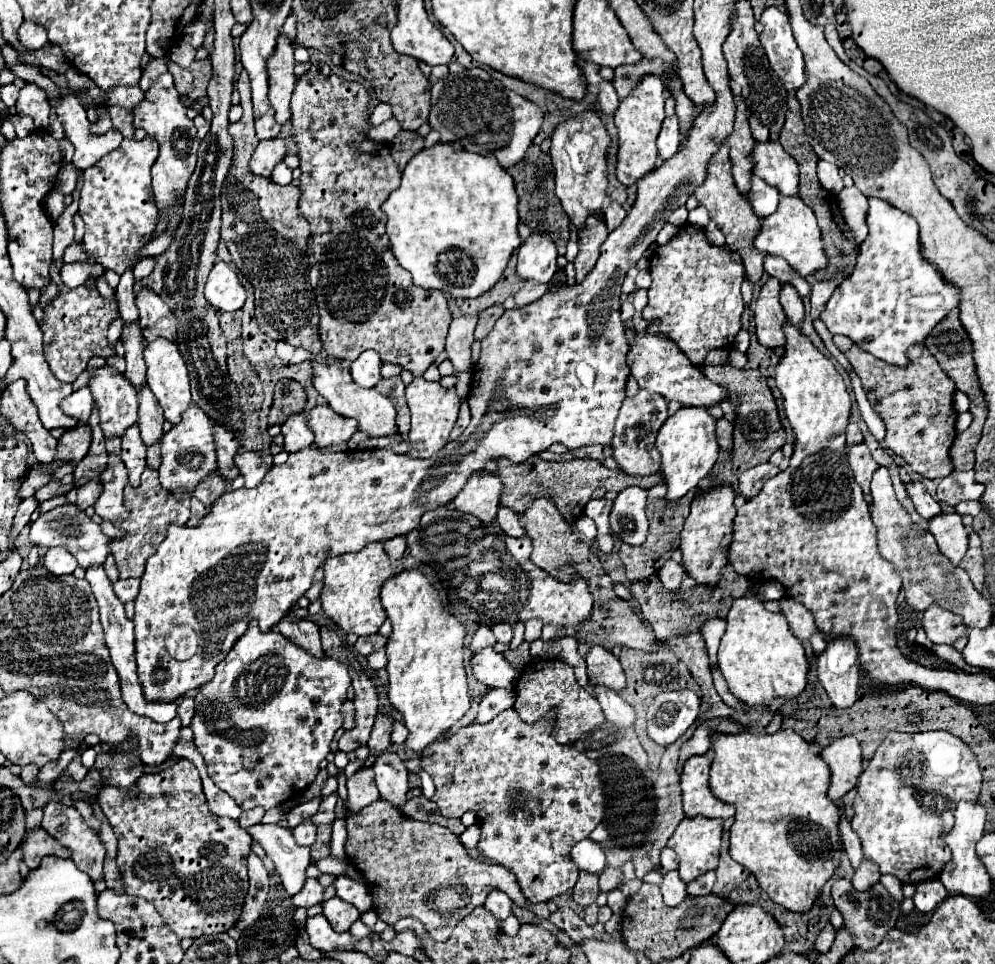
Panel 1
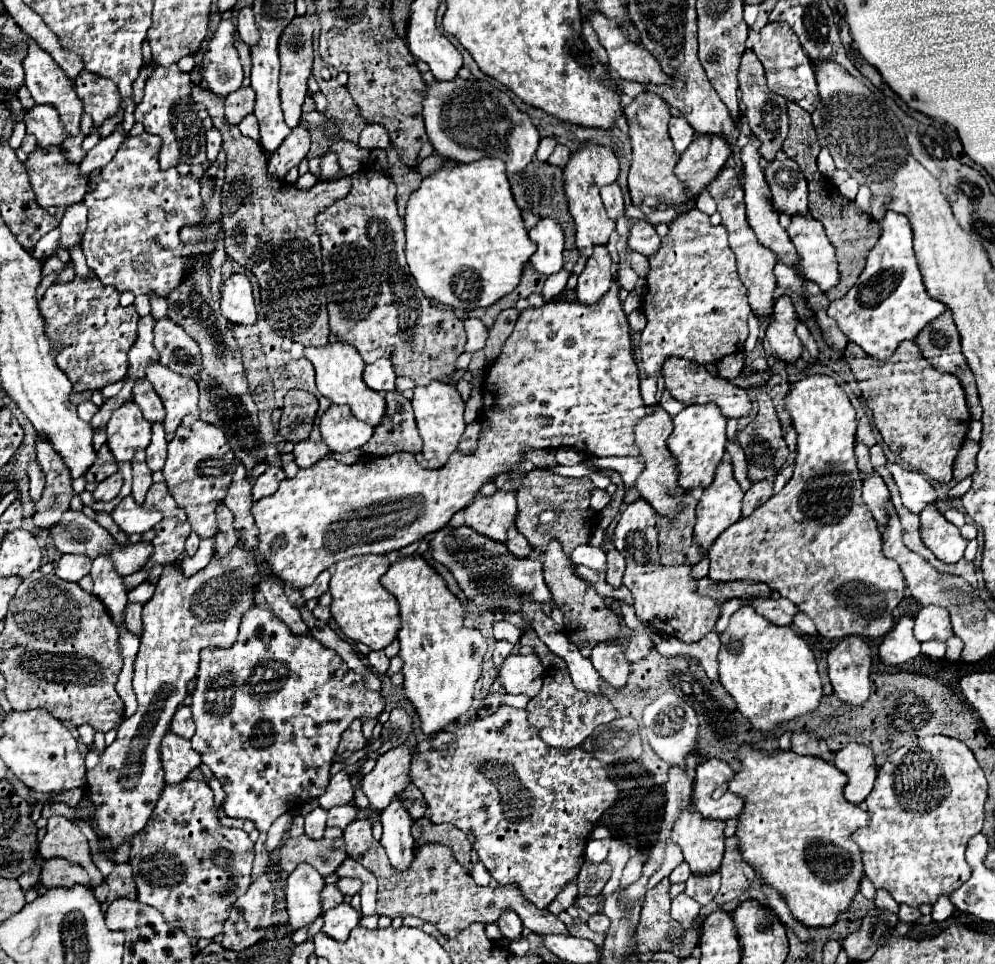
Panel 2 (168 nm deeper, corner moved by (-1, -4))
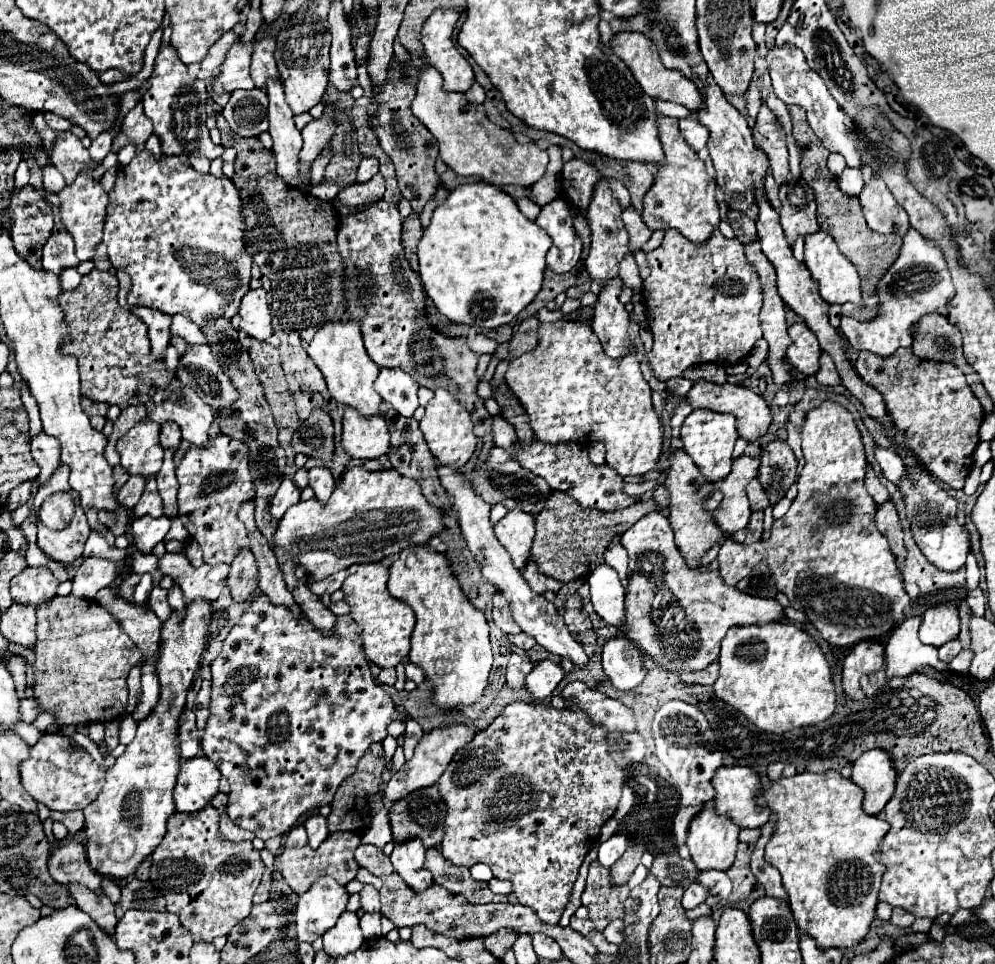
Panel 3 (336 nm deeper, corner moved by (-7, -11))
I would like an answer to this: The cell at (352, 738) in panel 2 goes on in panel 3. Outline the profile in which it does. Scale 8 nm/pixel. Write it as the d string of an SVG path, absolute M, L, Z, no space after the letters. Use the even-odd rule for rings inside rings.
M374 743L364 753L364 757L358 761L356 771L350 777L346 777L342 781L340 789L336 791L336 797L332 801L332 813L328 815L328 829L330 829L330 833L354 831L354 829L366 829L368 827L368 823L370 823L368 795L376 793L376 791L382 791L382 785L380 785L382 769L384 769L384 749L382 749L382 743Z

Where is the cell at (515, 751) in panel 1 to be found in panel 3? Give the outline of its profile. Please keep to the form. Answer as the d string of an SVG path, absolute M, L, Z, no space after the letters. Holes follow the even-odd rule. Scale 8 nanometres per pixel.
M510 703L508 707L504 707L504 711L482 731L478 731L474 735L472 741L468 741L462 749L456 751L456 755L452 757L450 765L446 767L446 771L442 773L442 777L438 779L438 791L446 803L446 819L444 819L444 839L442 839L442 855L450 861L454 861L456 865L464 865L464 867L472 867L474 863L486 863L496 879L506 879L512 883L512 893L518 897L518 901L530 909L534 909L534 913L544 921L544 923L558 923L568 897L572 893L572 885L578 877L578 869L584 861L584 857L590 851L590 845L594 843L594 839L600 833L600 827L614 815L618 801L620 801L620 793L622 793L622 785L624 785L624 771L610 759L608 755L608 743L606 743L606 731L596 727L592 729L592 725L588 725L588 721L584 721L584 717L580 717L580 713L568 713L568 709L552 709L548 703Z

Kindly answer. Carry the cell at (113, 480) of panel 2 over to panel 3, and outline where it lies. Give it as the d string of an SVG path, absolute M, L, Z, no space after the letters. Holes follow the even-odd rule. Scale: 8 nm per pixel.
M130 475L130 479L120 487L120 491L116 495L118 503L124 505L124 507L128 507L128 509L132 509L138 503L138 499L140 499L140 495L144 491L144 483L146 483L144 477Z

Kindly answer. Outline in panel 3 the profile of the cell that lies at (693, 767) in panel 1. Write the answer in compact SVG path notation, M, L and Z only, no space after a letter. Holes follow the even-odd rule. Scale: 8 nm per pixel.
M720 767L712 779L714 785L714 811L730 817L740 829L762 827L770 811L756 803L756 795L762 791L756 771L744 767Z

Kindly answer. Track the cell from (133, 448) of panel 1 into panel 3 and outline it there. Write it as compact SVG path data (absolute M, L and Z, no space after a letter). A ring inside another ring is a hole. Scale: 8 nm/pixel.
M150 475L150 477L146 477L146 489L144 489L138 505L134 507L134 515L136 517L142 517L142 515L160 517L162 513L164 513L164 507L162 507L160 493L156 489L156 479Z

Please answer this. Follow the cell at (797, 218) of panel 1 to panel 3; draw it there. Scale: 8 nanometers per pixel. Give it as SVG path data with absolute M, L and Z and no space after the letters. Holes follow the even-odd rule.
M816 231L812 235L806 235L806 247L804 247L804 263L810 269L812 277L818 281L820 295L826 303L846 303L852 301L854 305L862 305L860 297L860 277L856 273L856 267L846 259L840 251L836 241L826 231Z

